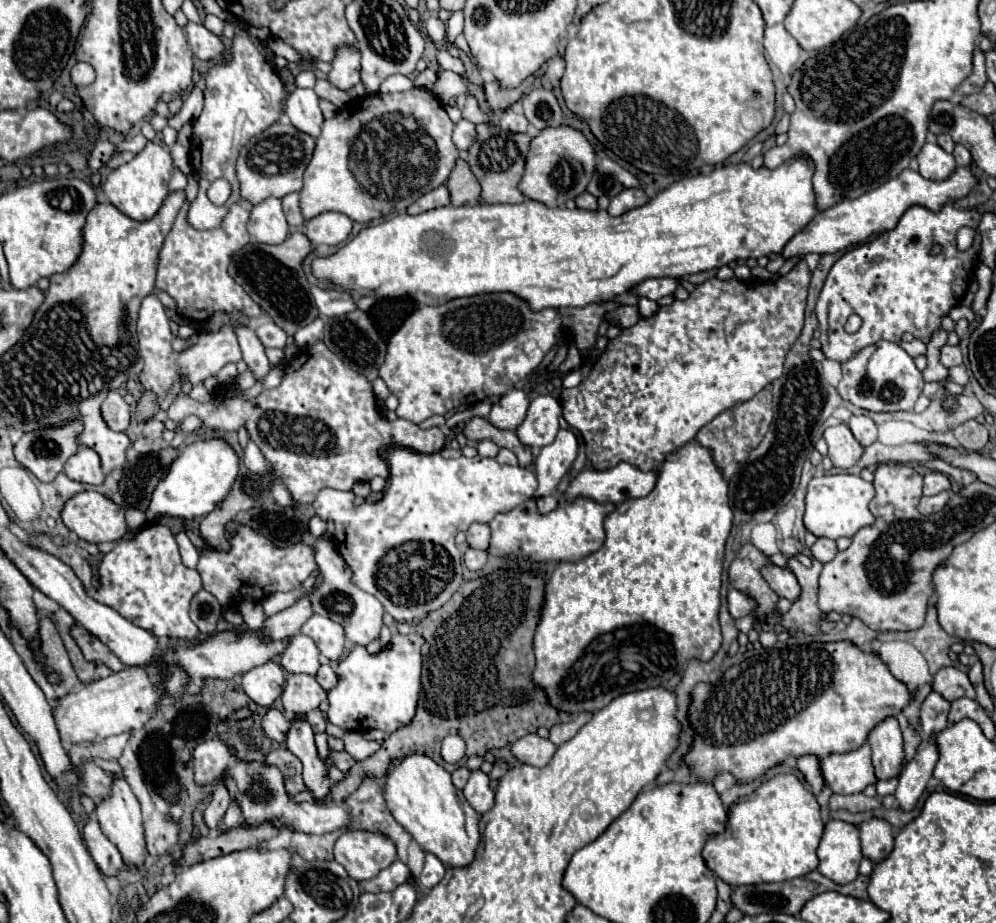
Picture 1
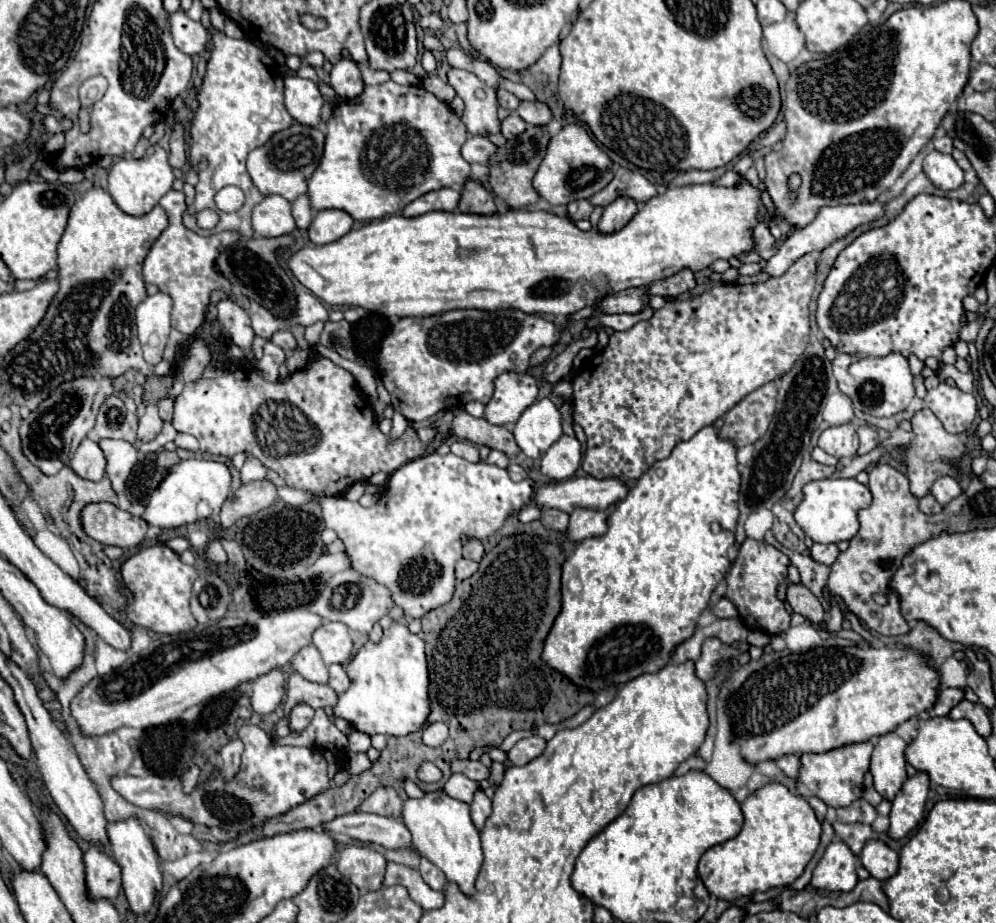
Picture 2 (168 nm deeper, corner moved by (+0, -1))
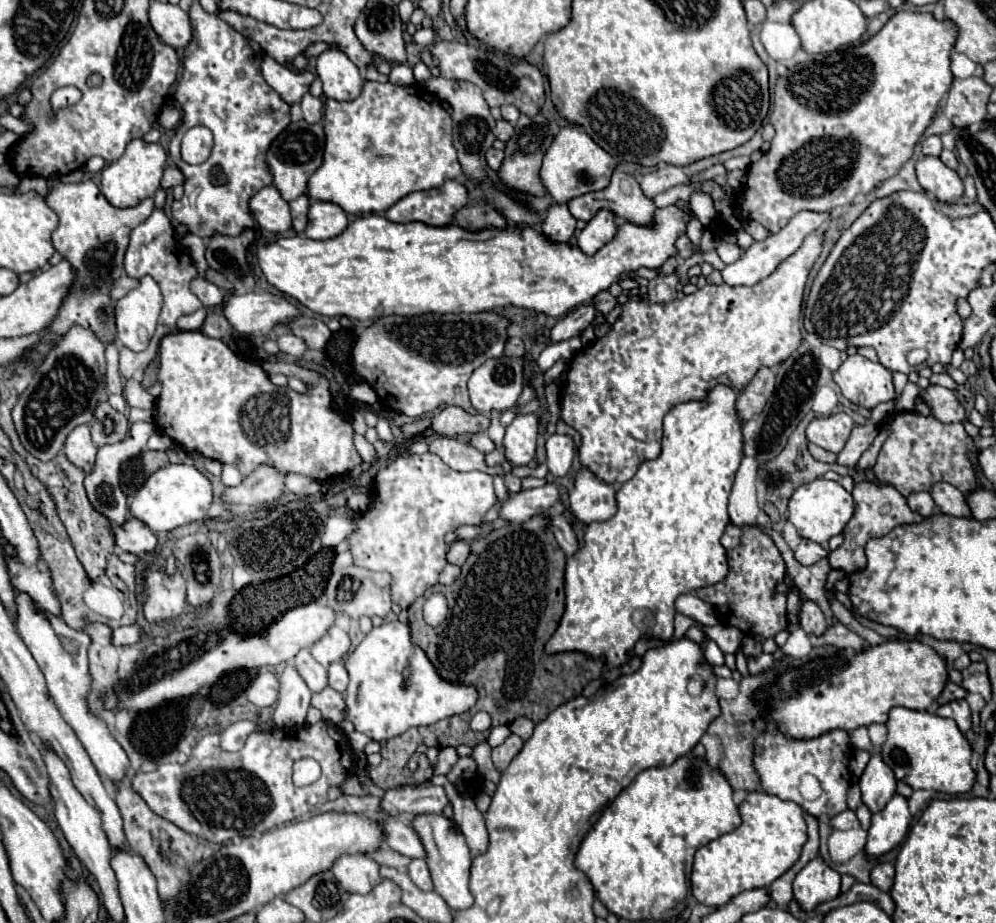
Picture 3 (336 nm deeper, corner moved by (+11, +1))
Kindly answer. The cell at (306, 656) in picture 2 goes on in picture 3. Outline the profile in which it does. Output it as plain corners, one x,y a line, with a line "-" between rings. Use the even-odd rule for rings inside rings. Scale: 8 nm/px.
301,650
295,656
295,668
299,670
299,674
303,676
303,680
307,682
311,692
321,692
327,686
327,668
321,666
309,650

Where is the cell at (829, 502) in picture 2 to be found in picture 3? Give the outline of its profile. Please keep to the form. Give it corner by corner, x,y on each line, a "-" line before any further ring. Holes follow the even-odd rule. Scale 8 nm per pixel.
817,478
813,482
807,482
807,484
799,486
793,492
793,496
789,500
787,520
797,528
797,534
801,538
813,540
817,544
827,544
831,536
843,532
845,524
853,516
853,510
855,510
853,496
839,482

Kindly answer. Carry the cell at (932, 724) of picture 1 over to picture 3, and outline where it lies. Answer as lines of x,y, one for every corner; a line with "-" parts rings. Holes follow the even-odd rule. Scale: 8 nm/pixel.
949,682
949,684
943,688
941,696
937,698
937,704
941,706
941,704
947,704
947,702
951,702
951,700
959,700
959,698
965,698
965,696
967,696
967,690
965,690
965,688
961,688
961,686
957,686
957,684

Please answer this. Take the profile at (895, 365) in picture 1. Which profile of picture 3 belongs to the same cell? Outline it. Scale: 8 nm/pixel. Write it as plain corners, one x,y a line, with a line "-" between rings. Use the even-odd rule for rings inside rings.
859,354
847,356
847,360
833,374
843,396
867,410
895,396
891,376
893,372
883,364
871,362

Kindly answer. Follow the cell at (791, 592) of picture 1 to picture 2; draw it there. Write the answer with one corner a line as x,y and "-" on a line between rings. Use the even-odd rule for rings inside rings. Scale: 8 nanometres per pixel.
788,584
786,600
794,612
806,616
810,622
818,624
824,620
822,604
818,602
818,598
808,588
804,588
804,584

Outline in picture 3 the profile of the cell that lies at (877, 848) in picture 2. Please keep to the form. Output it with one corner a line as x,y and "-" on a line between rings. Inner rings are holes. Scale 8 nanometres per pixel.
877,864
871,872
871,882
873,886
877,886
879,890
889,892
893,886
893,878
895,878
895,868
891,864

